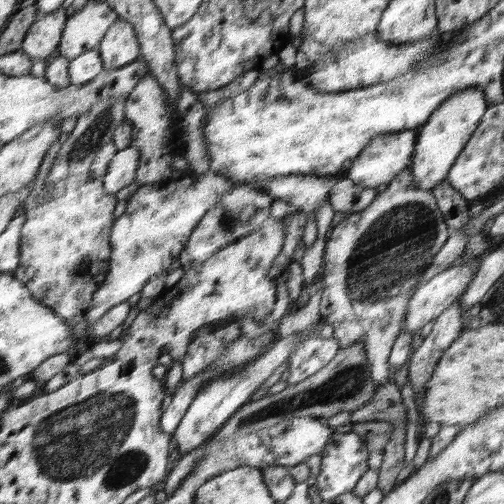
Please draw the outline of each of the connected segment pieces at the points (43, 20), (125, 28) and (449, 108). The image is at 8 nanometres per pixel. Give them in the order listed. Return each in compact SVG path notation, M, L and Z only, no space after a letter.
M62 7L52 14L39 13L39 20L32 26L22 50L33 60L51 60L62 45L69 15Z
M127 19L117 20L101 44L105 69L122 69L143 54L143 43L139 39L136 23Z
M478 87L459 90L435 110L428 122L418 128L418 144L415 146L414 160L409 167L416 188L431 192L436 186L447 180L450 168L454 166L462 148L474 134L489 104L484 91Z

